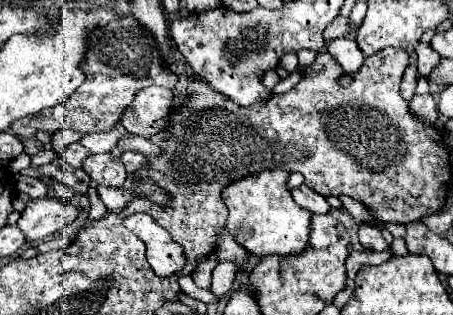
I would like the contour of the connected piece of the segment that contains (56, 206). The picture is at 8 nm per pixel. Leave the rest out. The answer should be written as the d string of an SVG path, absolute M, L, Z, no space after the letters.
M32 200L16 226L28 242L42 242L78 218L78 208L66 200Z

